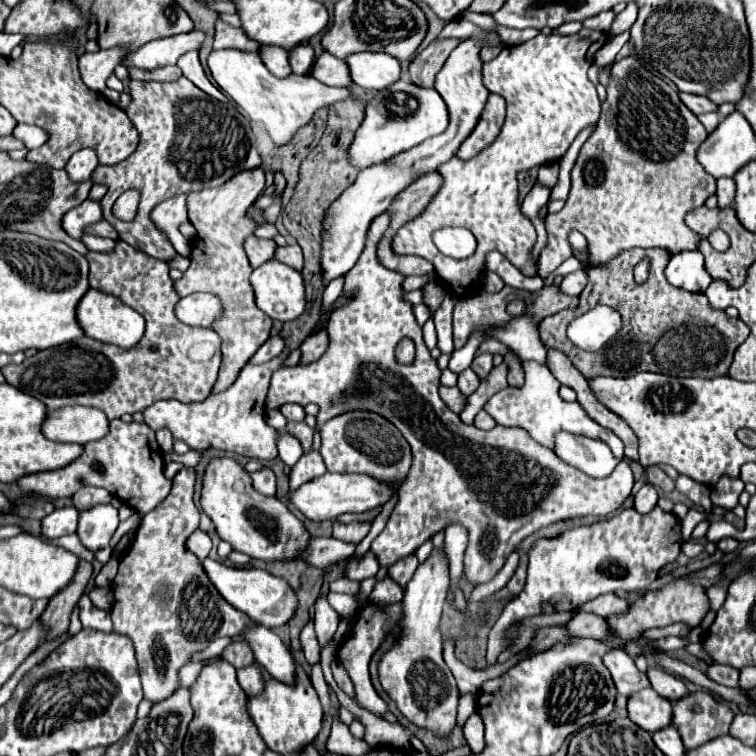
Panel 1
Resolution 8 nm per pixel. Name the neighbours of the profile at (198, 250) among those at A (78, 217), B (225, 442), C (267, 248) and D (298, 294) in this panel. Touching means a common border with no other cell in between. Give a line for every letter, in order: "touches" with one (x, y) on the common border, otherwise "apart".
A: apart
B: touches (232, 383)
C: touches (245, 251)
D: touches (255, 298)

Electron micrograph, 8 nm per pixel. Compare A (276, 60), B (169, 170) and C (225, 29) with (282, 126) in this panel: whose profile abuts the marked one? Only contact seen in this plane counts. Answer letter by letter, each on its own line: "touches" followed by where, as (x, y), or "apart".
A: touches (271, 71)
B: touches (245, 111)
C: touches (236, 49)

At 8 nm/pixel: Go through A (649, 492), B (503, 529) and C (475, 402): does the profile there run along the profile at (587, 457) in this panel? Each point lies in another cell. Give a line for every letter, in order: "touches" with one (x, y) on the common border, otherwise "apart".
A: apart
B: touches (580, 469)
C: apart

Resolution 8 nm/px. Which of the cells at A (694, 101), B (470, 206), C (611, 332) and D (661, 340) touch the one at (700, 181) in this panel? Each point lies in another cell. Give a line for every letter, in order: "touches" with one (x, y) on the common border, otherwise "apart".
A: touches (686, 105)
B: touches (600, 112)
C: apart
D: touches (632, 249)

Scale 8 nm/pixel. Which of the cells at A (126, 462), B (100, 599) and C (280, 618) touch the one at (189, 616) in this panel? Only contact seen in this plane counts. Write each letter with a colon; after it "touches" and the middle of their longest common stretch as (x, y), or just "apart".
A: touches (161, 500)
B: touches (113, 597)
C: touches (222, 595)

